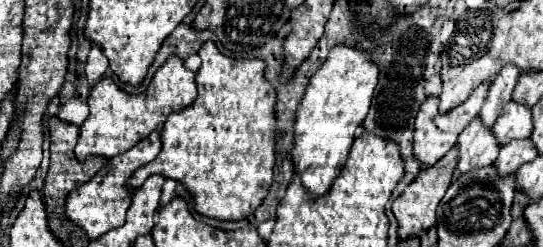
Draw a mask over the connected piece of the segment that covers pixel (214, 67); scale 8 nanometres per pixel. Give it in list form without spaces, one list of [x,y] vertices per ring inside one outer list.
[[[205,42],[199,56],[201,68],[195,78],[199,96],[187,108],[169,114],[161,130],[163,148],[157,160],[141,166],[129,186],[137,188],[151,174],[163,174],[185,182],[195,196],[197,212],[219,220],[241,220],[255,212],[273,184],[277,92],[265,78],[261,58],[229,58],[213,42]]]

